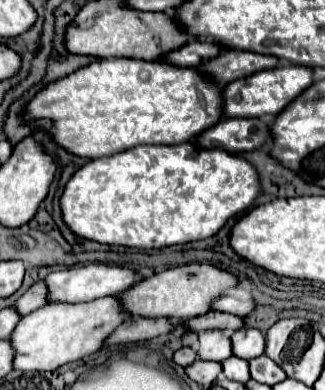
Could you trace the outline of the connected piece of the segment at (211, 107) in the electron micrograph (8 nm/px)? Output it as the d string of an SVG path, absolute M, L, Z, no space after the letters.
M95 59L91 61L89 65L69 73L67 77L63 79L57 79L49 85L45 85L33 99L29 99L29 103L25 105L25 109L21 111L21 117L25 123L35 123L35 121L49 121L49 127L47 127L47 133L51 135L51 139L63 147L67 153L75 155L75 157L83 157L83 159L95 159L95 157L107 157L111 153L121 153L125 149L131 149L131 147L137 147L137 145L179 145L179 143L187 143L191 139L195 139L201 131L205 131L207 127L215 125L219 119L221 119L221 103L223 103L223 97L221 97L221 89L223 85L217 85L213 83L209 77L201 75L197 69L189 69L189 67L175 67L175 65L167 65L163 61L139 61L139 59Z

